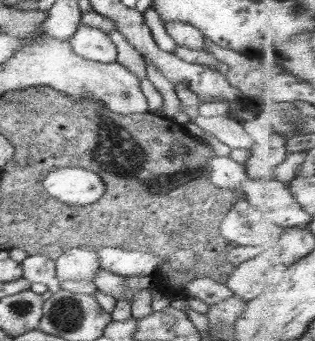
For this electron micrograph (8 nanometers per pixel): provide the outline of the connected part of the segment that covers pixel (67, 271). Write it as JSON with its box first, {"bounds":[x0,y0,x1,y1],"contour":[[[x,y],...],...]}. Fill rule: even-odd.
{"bounds":[55,248,100,281],"contour":[[[86,248],[67,249],[55,260],[56,275],[63,280],[92,281],[100,269],[100,260],[95,251]]]}

